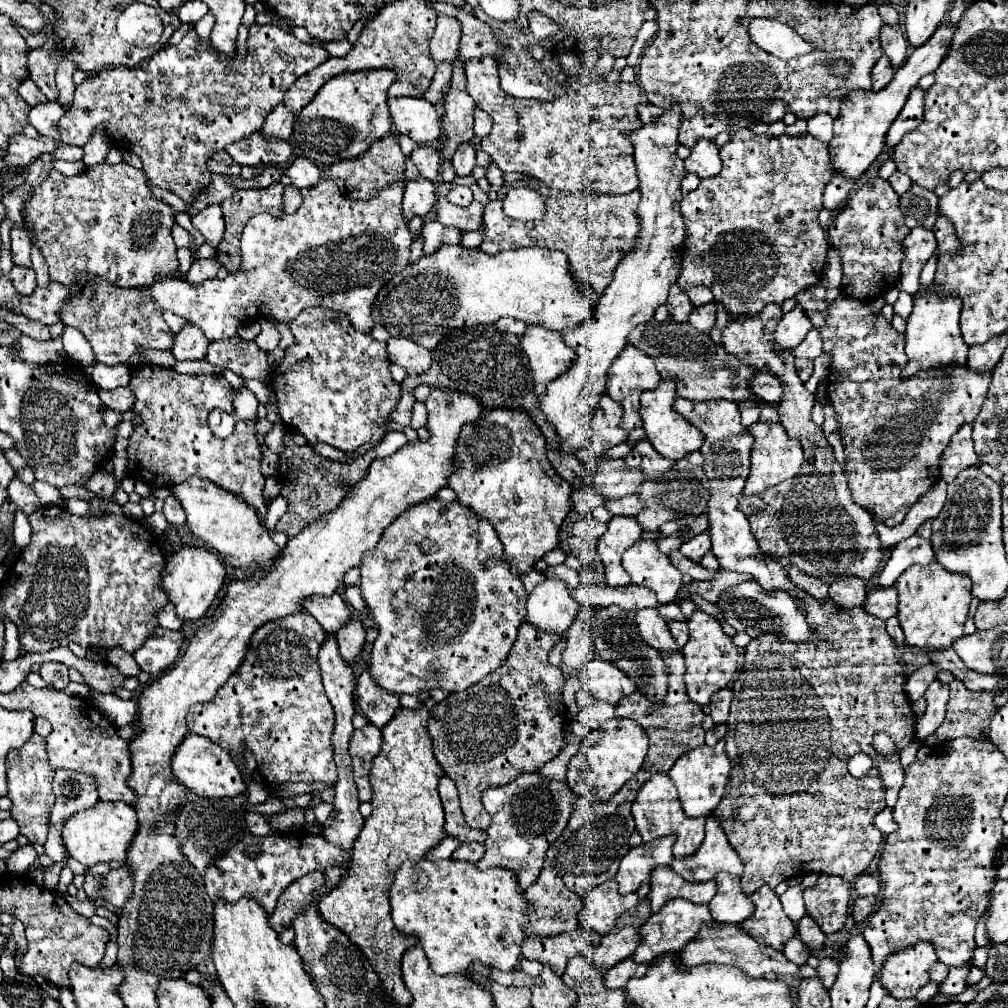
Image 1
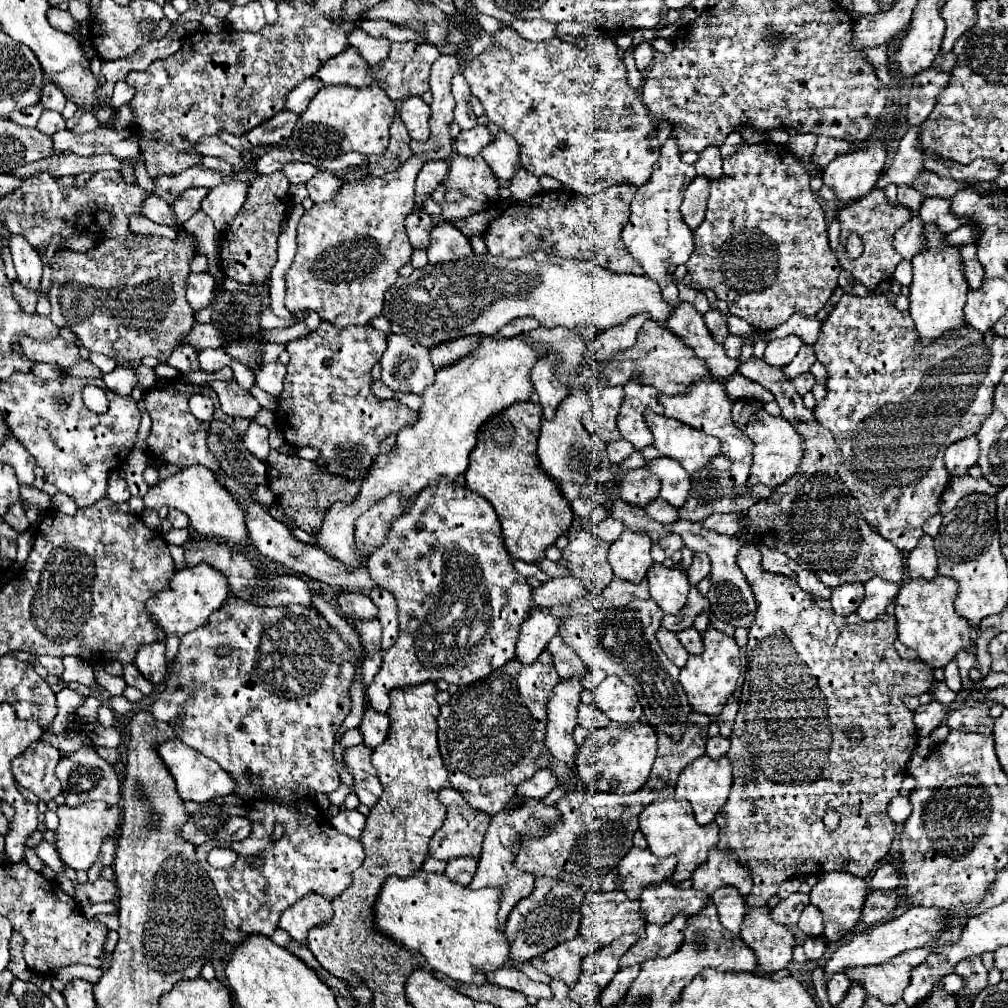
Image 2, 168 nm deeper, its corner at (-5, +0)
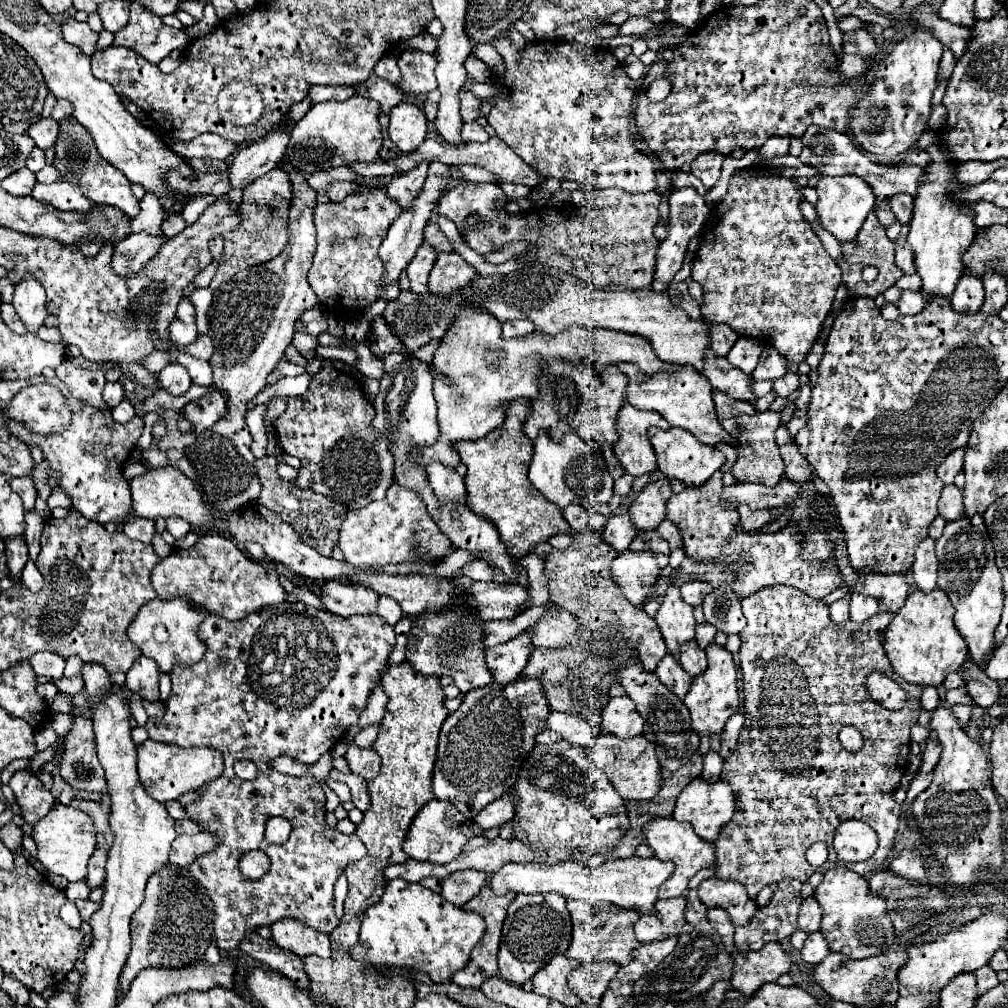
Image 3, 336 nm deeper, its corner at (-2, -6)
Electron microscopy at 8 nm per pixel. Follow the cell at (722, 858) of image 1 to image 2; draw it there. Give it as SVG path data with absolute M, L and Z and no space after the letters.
M718 846L708 852L708 862L694 870L692 882L692 888L706 894L712 894L722 886L736 886L742 896L752 890L752 878L748 876L748 870L736 862L732 850L720 850Z

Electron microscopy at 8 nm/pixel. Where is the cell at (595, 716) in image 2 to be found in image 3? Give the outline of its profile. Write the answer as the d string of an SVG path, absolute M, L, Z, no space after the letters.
M551 712L545 718L545 728L557 732L575 746L591 746L597 738L597 730L593 726L589 726L579 716L571 716L563 712Z

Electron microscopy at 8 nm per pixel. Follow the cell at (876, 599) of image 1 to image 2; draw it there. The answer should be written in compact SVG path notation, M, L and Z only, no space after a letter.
M872 578L866 584L866 592L864 592L864 600L860 604L860 608L856 610L856 614L864 620L876 620L880 614L886 614L888 604L896 598L900 586L894 582L886 582L882 578Z

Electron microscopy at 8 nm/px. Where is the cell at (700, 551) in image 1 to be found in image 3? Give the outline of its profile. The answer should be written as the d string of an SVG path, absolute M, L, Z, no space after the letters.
M699 580L687 582L687 584L681 586L681 598L683 598L683 602L687 602L689 606L695 608L695 606L701 606L701 604L703 604L705 596L707 596L711 590L713 590L713 586L707 584L707 582L699 582Z

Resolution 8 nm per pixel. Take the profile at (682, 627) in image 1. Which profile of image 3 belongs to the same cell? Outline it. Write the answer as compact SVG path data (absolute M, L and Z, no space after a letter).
M695 640L687 642L687 644L681 648L679 664L683 666L683 670L685 670L691 678L699 676L699 674L701 674L701 672L705 672L705 668L707 668L705 650L701 650L701 648L697 646L697 642L695 642Z

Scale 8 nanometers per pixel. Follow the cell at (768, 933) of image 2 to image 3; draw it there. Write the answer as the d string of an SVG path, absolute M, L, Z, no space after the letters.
M769 942L761 950L747 952L743 956L735 954L731 988L753 996L753 992L763 984L775 982L781 974L787 974L789 966L789 956L777 942Z

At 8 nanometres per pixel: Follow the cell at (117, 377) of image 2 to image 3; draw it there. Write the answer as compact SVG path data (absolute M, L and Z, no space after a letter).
M107 382L105 390L103 390L103 398L105 398L107 404L111 404L111 408L117 406L123 400L123 388L121 388L121 384L119 382Z

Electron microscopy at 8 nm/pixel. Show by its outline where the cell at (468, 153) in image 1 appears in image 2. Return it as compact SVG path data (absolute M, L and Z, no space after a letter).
M476 126L472 130L462 130L458 140L454 142L456 144L456 152L464 158L476 158L480 156L480 150L484 146L488 146L490 140L490 132L488 128L482 128L482 126Z

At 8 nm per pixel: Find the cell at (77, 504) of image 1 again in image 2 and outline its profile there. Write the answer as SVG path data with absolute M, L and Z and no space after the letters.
M58 492L58 494L52 498L52 502L54 502L54 506L56 506L60 512L64 512L64 514L68 514L68 516L74 516L74 514L78 512L76 502L72 502L72 498L68 498L68 496L62 494L62 492Z

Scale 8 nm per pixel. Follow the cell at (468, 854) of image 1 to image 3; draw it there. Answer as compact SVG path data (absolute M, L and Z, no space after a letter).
M481 870L455 872L453 876L447 876L443 880L441 896L455 906L463 906L467 900L471 900L481 892L481 888L485 886L485 880L487 880L487 874Z

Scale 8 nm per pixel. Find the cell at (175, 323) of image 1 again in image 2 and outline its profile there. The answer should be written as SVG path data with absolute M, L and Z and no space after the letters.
M252 420L250 426L248 426L248 430L246 430L246 434L244 434L244 444L248 446L248 450L256 458L264 460L268 456L268 450L270 450L270 446L268 446L268 428L260 426L260 424L256 424Z

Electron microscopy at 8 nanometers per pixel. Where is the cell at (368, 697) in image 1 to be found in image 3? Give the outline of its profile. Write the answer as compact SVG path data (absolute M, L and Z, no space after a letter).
M349 744L345 760L349 764L349 770L367 782L373 780L373 776L377 776L381 768L381 758L371 748L359 750L355 744Z

